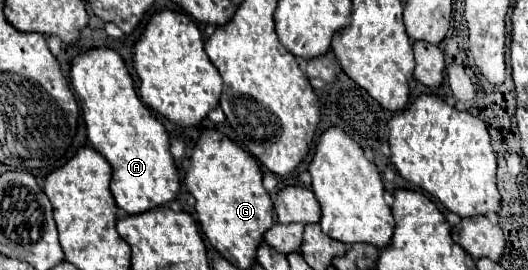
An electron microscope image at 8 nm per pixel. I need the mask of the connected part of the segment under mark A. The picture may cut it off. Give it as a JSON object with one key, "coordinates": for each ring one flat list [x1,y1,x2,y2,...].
{"coordinates":[[91,47,73,55,71,87,83,111,87,137,113,169,111,193,129,215,165,205,179,193,179,175,169,153,169,135,163,123,141,103,123,59,107,47]]}

